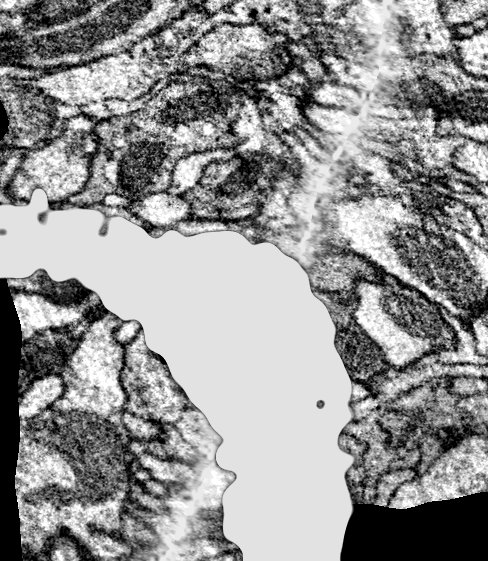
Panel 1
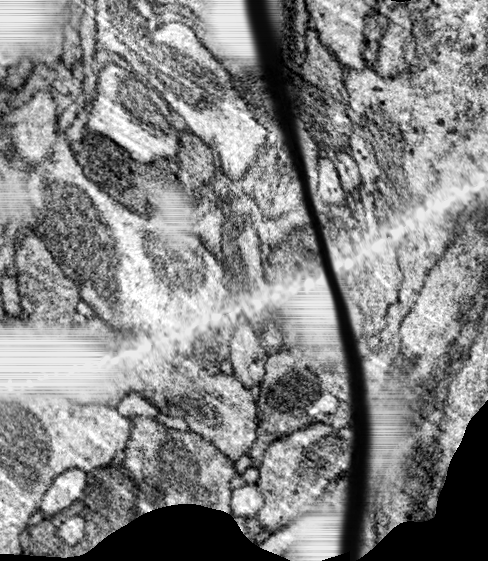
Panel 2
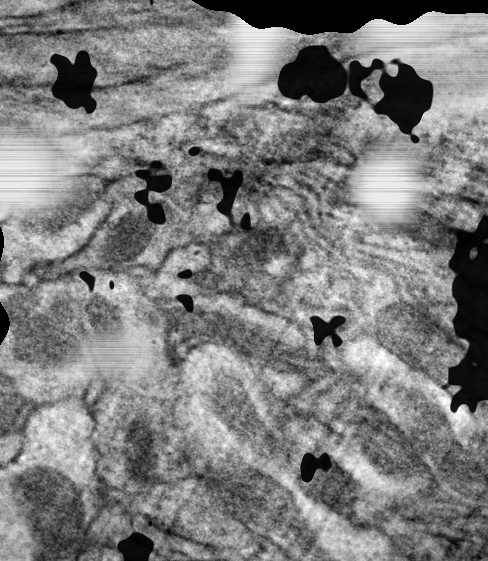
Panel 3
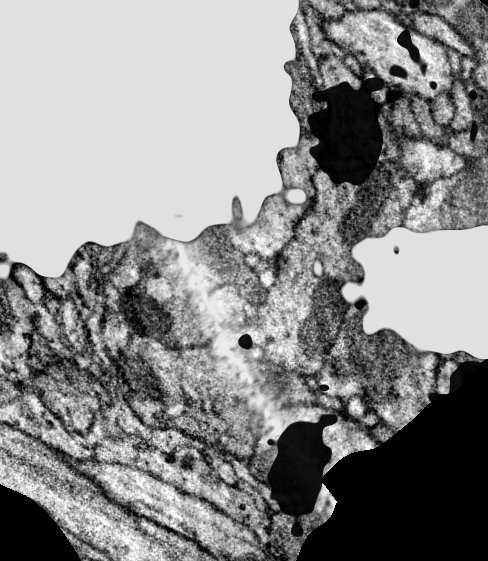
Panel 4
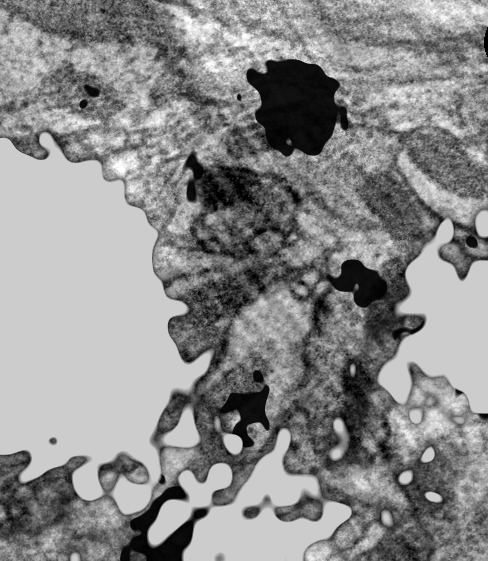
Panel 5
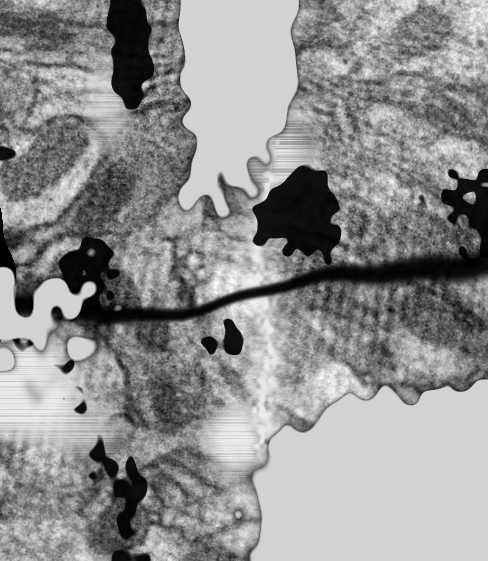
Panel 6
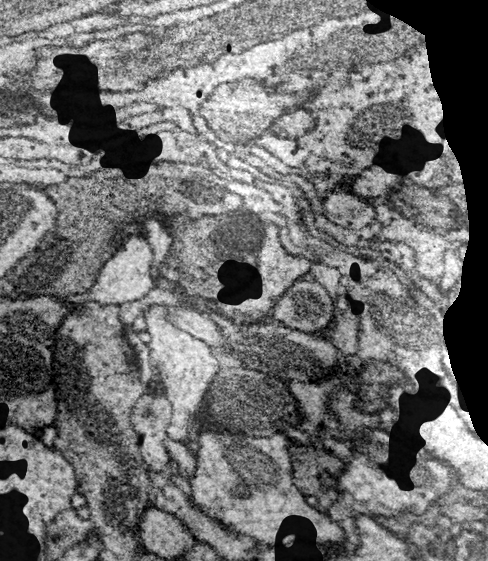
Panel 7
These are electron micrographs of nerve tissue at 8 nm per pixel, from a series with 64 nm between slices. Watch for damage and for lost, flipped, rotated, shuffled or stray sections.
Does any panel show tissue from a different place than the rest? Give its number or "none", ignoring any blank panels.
none

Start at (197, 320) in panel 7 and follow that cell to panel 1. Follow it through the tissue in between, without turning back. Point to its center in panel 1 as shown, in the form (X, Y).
(159, 210)

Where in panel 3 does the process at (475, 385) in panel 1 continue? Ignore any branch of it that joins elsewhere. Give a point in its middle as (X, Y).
(441, 527)

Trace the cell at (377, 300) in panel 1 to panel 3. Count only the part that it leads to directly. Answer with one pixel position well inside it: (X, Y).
(387, 474)

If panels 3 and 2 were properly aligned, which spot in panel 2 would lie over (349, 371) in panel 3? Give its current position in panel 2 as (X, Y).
(221, 147)

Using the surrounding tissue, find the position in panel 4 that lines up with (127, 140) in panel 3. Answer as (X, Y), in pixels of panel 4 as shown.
(206, 484)

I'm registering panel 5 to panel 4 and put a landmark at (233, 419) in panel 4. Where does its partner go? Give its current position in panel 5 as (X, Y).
(366, 160)

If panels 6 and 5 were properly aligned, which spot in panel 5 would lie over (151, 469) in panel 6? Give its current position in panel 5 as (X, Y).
(364, 510)

